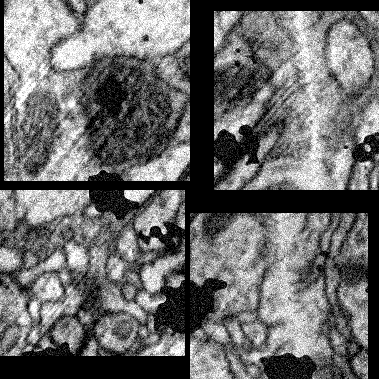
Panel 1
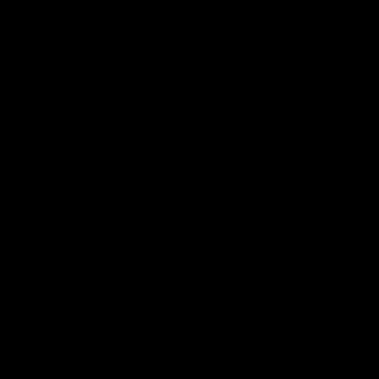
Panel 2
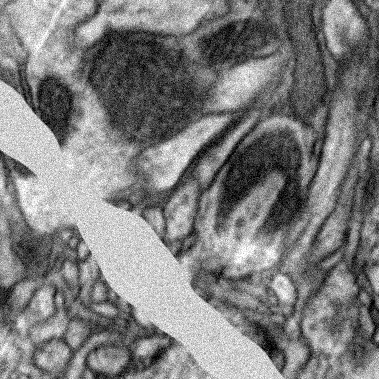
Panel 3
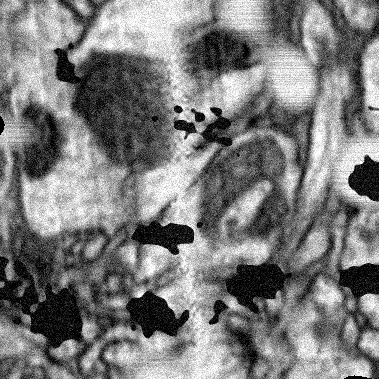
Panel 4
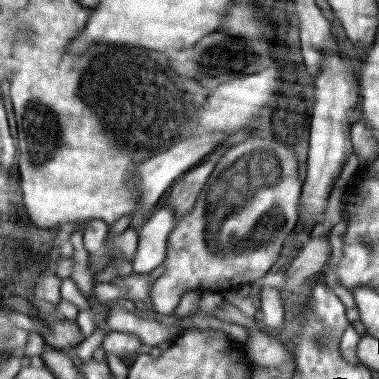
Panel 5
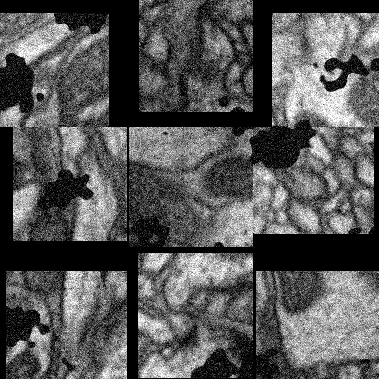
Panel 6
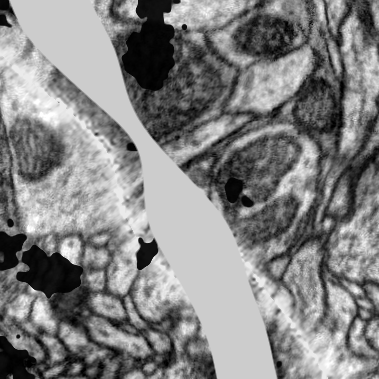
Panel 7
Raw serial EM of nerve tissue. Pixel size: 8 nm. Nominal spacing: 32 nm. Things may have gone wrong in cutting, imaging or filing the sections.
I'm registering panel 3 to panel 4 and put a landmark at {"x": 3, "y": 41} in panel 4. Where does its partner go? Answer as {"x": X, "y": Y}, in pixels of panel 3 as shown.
{"x": 17, "y": 16}

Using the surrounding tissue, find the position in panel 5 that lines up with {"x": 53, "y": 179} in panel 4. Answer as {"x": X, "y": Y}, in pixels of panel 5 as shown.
{"x": 53, "y": 169}

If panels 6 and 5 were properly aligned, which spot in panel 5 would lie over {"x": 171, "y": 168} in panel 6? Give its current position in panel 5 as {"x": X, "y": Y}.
{"x": 169, "y": 48}

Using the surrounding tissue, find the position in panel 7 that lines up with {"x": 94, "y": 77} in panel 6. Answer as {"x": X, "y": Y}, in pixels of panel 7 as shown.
{"x": 254, "y": 175}

